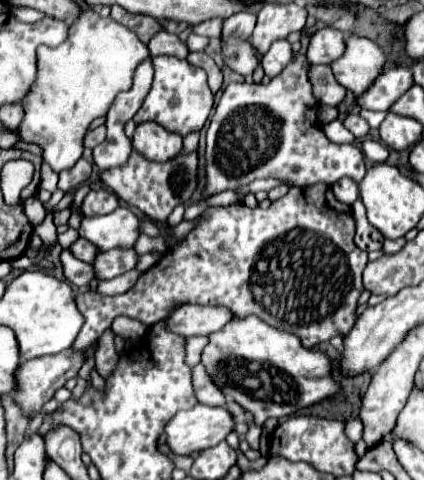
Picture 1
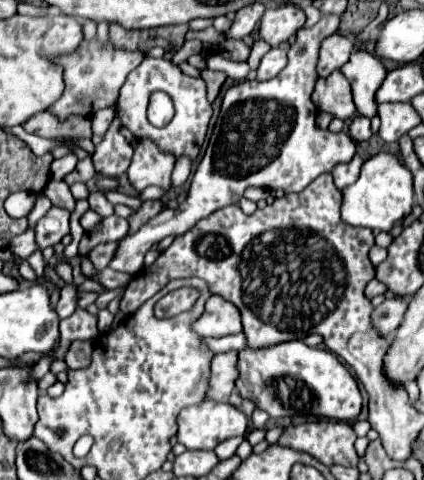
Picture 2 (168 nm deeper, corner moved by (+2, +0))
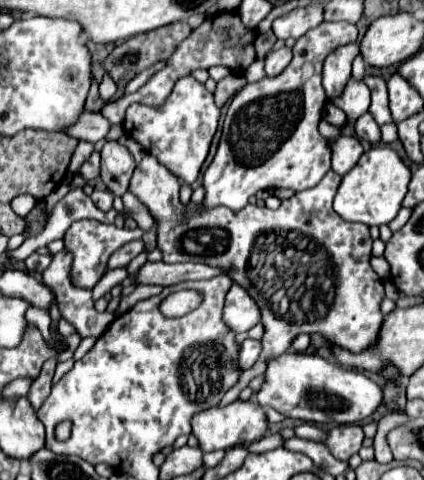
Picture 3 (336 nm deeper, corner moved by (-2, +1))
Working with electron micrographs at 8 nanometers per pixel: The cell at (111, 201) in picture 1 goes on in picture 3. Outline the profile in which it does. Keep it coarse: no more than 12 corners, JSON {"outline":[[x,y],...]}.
{"outline":[[95,189],[91,199],[101,211],[113,207],[113,195],[105,189]]}

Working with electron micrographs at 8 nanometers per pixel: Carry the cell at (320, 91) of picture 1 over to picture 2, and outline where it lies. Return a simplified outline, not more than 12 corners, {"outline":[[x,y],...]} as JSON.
{"outline":[[339,70],[317,80],[313,102],[341,120],[355,114]]}

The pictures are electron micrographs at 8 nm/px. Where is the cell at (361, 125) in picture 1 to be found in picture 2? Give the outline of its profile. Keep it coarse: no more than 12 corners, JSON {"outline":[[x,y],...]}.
{"outline":[[357,114],[349,124],[355,142],[371,138],[369,118]]}

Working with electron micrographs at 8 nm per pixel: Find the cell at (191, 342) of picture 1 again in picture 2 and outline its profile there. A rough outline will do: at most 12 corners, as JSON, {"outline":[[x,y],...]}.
{"outline":[[245,336],[203,338],[213,352],[229,352],[245,348]]}

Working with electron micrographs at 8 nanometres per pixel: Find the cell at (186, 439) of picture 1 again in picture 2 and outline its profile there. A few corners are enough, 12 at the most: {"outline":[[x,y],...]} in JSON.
{"outline":[[205,400],[177,416],[187,450],[213,450],[243,436],[245,414]]}

